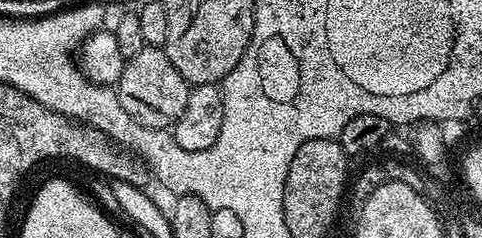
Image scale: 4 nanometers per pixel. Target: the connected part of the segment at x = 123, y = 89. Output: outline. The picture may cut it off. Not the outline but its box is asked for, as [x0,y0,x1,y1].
[117,45,192,131]

